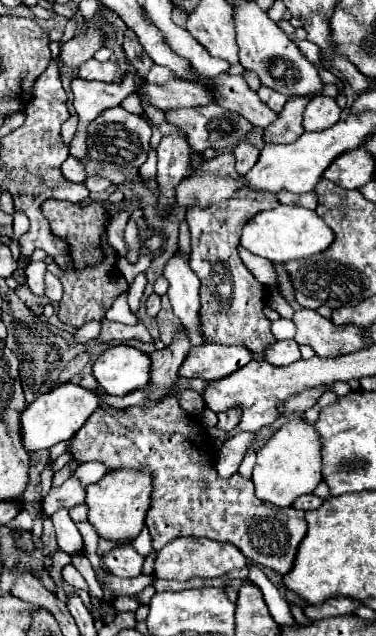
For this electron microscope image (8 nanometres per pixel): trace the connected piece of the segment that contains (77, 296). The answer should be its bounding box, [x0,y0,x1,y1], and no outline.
[42,199,126,327]

